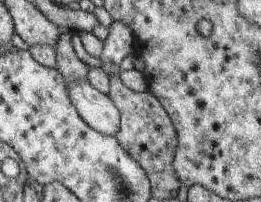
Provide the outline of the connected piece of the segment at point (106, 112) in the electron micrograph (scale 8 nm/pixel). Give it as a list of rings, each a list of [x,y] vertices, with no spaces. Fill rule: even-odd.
[[[88,79],[67,82],[68,96],[85,121],[98,132],[115,136],[120,129],[116,102]]]

